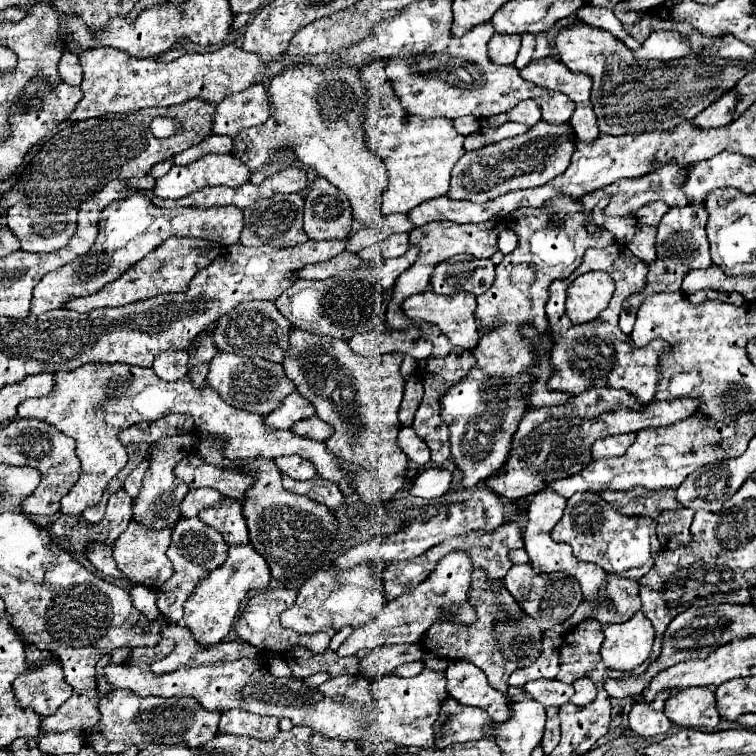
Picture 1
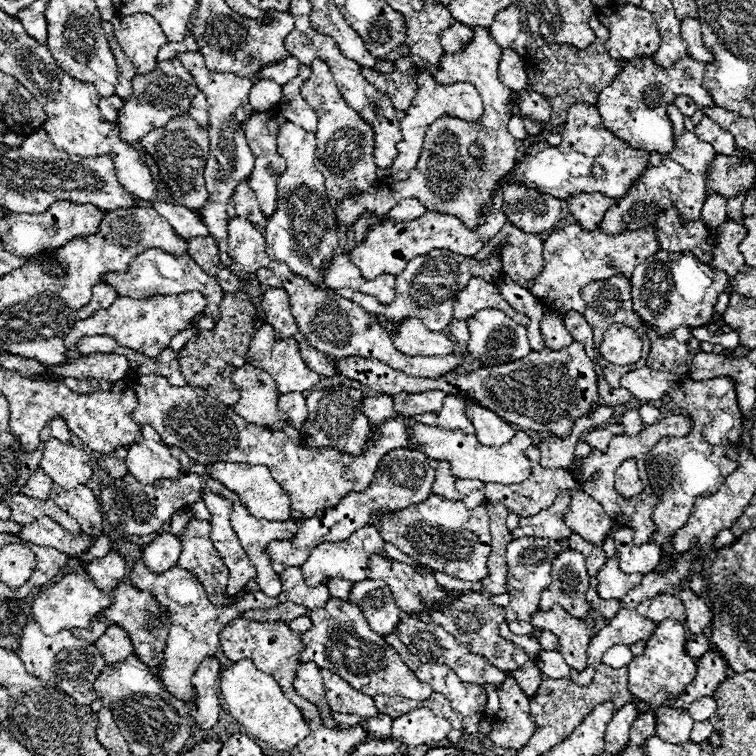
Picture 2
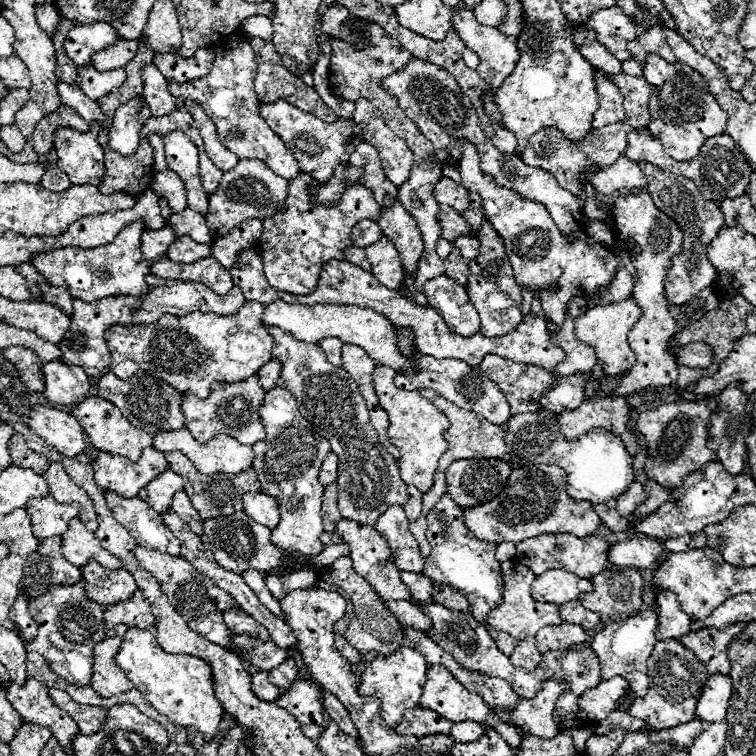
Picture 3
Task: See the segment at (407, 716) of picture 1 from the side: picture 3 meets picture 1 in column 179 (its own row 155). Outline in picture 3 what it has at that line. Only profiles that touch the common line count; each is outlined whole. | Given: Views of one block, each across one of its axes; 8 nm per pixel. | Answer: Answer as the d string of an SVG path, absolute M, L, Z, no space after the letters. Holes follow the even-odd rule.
M648 54L644 62L644 78L652 90L650 94L650 124L648 130L656 134L662 142L668 156L678 162L686 162L698 156L700 146L724 132L726 126L726 110L720 108L714 94L708 90L704 78L690 66L680 62L666 62L656 54Z

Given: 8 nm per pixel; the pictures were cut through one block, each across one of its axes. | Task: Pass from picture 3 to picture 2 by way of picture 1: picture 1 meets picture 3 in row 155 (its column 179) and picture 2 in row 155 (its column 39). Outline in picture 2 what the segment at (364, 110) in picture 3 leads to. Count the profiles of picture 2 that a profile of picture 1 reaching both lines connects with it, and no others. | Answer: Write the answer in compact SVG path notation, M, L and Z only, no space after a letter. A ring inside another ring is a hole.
M422 72L418 76L416 98L412 100L412 106L406 110L406 116L400 120L400 126L402 126L402 142L398 146L396 162L390 168L378 168L380 180L386 182L386 184L392 184L392 182L400 182L400 180L406 180L408 178L408 172L416 166L418 156L422 152L422 140L424 140L426 128L436 118L440 118L442 114L450 114L450 116L456 116L456 118L462 118L462 120L476 120L476 118L480 118L482 112L484 112L482 98L480 98L478 90L472 84L458 82L458 84L452 84L452 86L440 86L440 84L434 82L434 78L432 78L430 72Z

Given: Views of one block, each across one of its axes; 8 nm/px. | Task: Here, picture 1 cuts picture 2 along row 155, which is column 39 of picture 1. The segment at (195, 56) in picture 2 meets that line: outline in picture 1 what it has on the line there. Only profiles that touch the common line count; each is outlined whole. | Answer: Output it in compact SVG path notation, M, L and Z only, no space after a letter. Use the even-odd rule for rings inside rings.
M14 204L6 214L6 224L28 252L56 252L76 234L76 210L42 212L26 204Z

